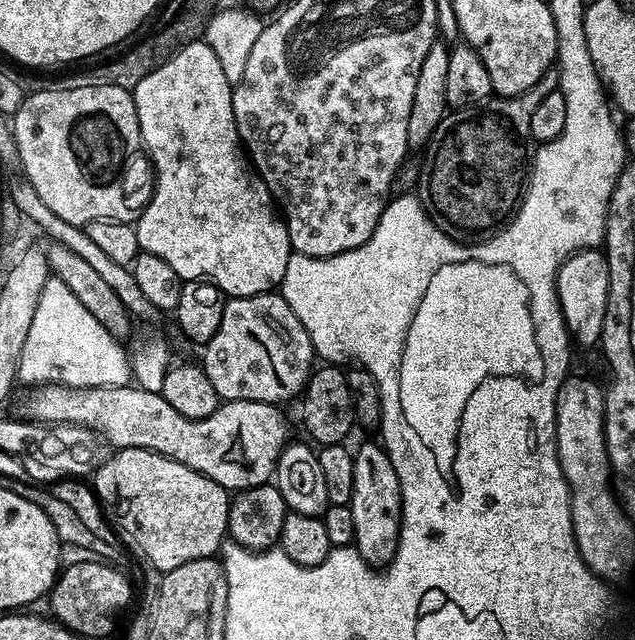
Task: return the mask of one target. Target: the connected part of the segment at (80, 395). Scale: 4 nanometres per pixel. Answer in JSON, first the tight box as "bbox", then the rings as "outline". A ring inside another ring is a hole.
{"bbox":[19,384,289,492],"outline":[[[136,384],[89,388],[36,386],[26,393],[19,402],[20,419],[84,426],[120,450],[141,448],[183,462],[209,476],[209,480],[221,484],[228,492],[270,483],[281,452],[289,442],[287,418],[274,402],[223,402],[213,416],[186,418],[170,406],[162,393],[145,391]]]}

